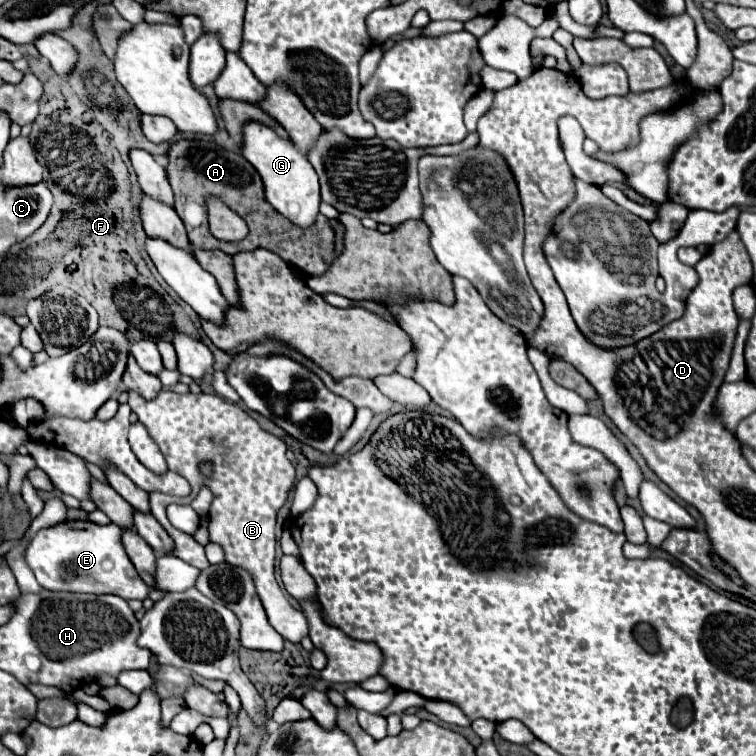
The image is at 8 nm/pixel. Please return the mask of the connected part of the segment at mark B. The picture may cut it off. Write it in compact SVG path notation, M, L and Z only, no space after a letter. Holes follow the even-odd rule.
M129 391L129 407L137 413L139 421L147 427L151 439L161 449L169 471L185 475L191 483L189 497L171 497L163 493L151 493L151 513L165 527L165 531L175 539L175 557L205 569L209 561L205 559L205 547L199 545L193 535L177 531L167 515L165 507L169 503L191 503L197 497L201 485L213 489L213 505L209 517L209 535L213 543L225 549L225 561L237 567L245 567L253 579L261 603L267 611L269 623L291 643L301 643L309 635L309 625L303 611L295 609L281 593L275 578L277 511L285 505L291 487L295 485L295 467L285 457L287 445L263 431L253 417L249 417L237 403L229 403L219 395L179 395L173 391L161 391L155 399L147 401L139 393ZM201 461L213 463L213 477L207 479L199 473L197 465Z

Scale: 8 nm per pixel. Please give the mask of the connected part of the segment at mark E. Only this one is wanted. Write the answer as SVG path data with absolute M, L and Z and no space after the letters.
M65 521L47 529L39 529L25 549L25 561L33 569L41 587L49 591L73 593L113 593L129 599L143 601L149 587L143 583L127 551L123 551L123 529L115 523L97 525L91 521Z

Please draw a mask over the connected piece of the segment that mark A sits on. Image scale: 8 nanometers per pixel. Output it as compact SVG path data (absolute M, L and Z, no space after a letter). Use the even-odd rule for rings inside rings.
M183 139L177 141L169 149L169 165L167 165L169 183L175 191L175 211L185 223L187 237L191 245L203 251L221 249L229 255L241 253L241 251L253 251L257 247L265 247L273 253L279 253L291 267L307 273L307 275L323 275L329 267L335 255L343 253L343 237L345 227L337 219L327 219L319 215L315 227L311 229L299 229L287 217L283 217L279 211L271 209L271 203L265 199L263 181L255 167L243 159L239 151L227 151L221 149L213 139ZM207 197L221 199L231 211L241 215L249 225L249 235L243 241L237 243L225 243L211 235L209 221L207 221Z

